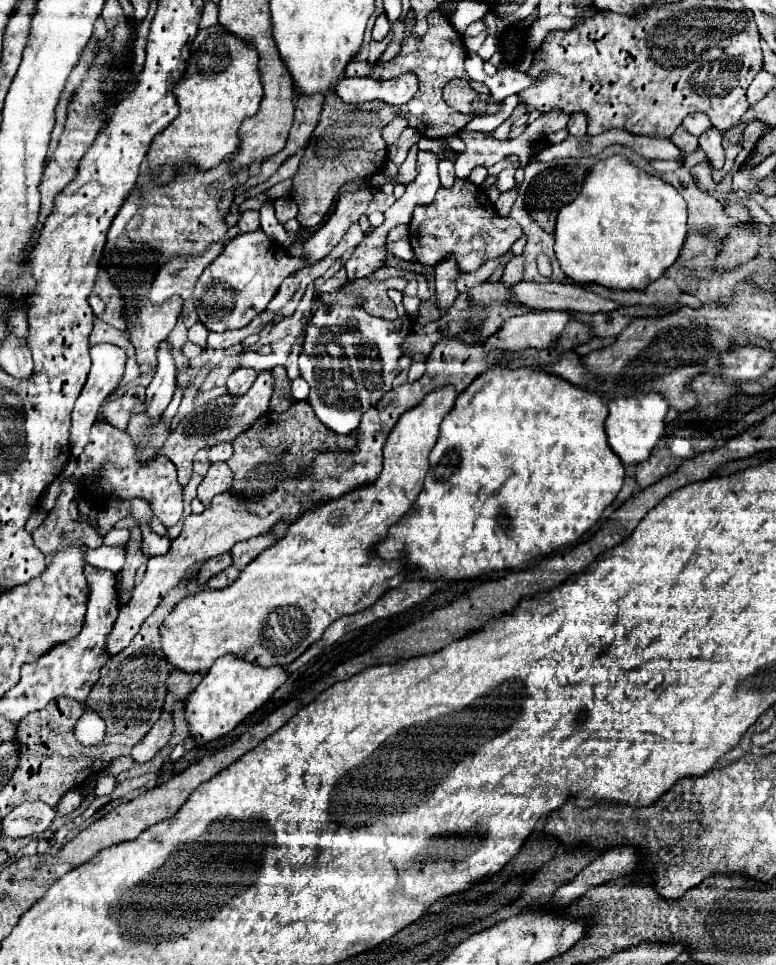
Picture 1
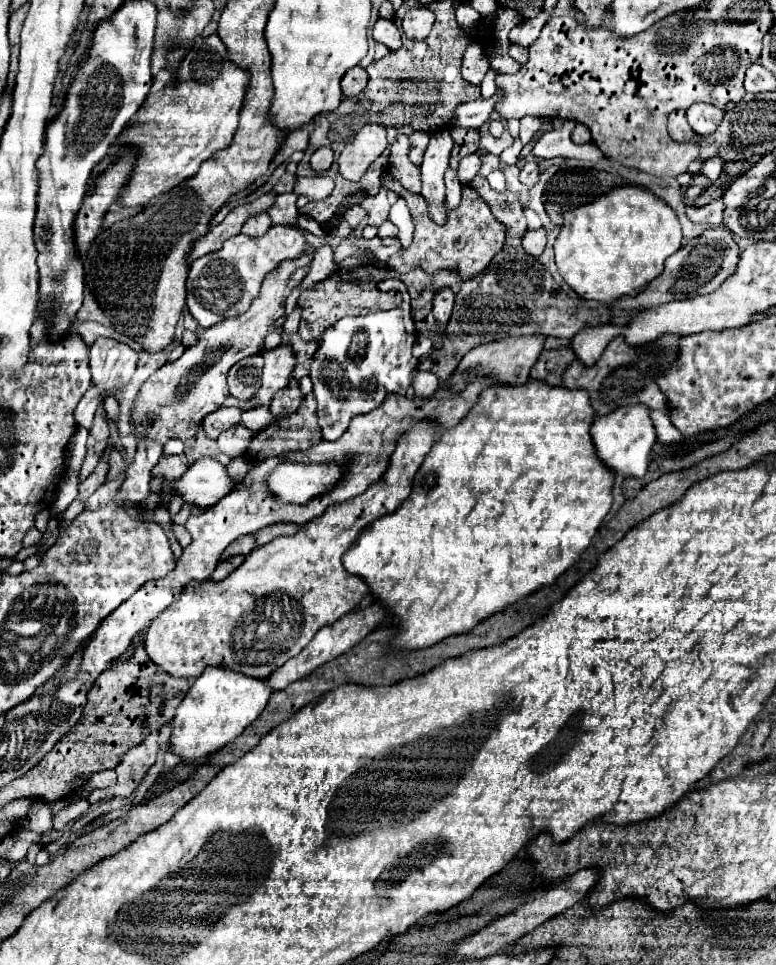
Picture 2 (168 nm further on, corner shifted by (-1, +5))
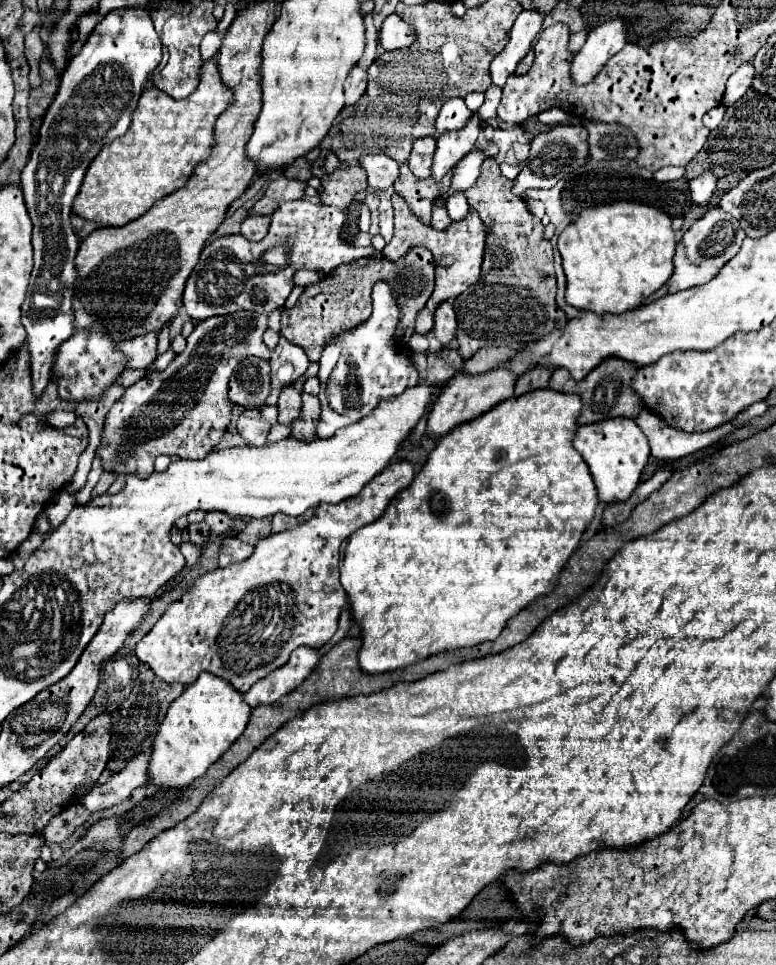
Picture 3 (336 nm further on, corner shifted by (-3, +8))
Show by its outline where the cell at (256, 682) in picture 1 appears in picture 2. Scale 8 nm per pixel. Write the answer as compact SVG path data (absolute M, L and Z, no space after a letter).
M210 666L200 678L196 678L178 706L172 724L170 750L178 754L184 762L194 762L198 758L210 756L232 742L242 730L252 724L264 710L272 690L266 680L250 678L240 672Z

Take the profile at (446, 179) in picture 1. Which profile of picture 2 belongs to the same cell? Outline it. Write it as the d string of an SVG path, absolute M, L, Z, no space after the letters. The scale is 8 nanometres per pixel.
M448 170L446 172L446 206L452 210L458 208L460 194L462 194L462 182L458 180L456 170Z

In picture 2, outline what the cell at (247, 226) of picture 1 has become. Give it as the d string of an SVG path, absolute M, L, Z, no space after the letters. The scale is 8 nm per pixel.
M264 212L264 214L256 214L256 216L250 216L246 220L246 224L242 226L242 234L246 236L264 236L268 232L268 228L272 226L272 220L270 216Z

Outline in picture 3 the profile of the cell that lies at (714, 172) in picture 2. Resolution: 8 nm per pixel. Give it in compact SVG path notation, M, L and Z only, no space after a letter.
M704 171L700 177L690 181L690 197L696 205L704 205L710 201L714 189L716 189L716 175L714 171Z

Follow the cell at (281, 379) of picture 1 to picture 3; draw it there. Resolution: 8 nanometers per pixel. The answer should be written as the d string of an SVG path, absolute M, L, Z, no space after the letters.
M284 387L278 397L278 423L292 423L302 409L302 393L296 387Z

